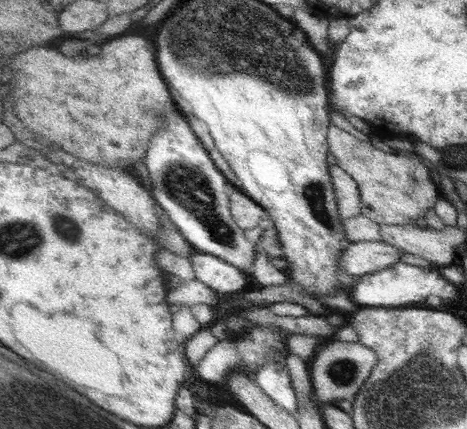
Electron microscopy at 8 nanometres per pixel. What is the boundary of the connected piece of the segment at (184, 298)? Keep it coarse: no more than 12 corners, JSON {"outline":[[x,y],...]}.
{"outline":[[197,278],[169,291],[169,305],[208,304],[223,300]]}

